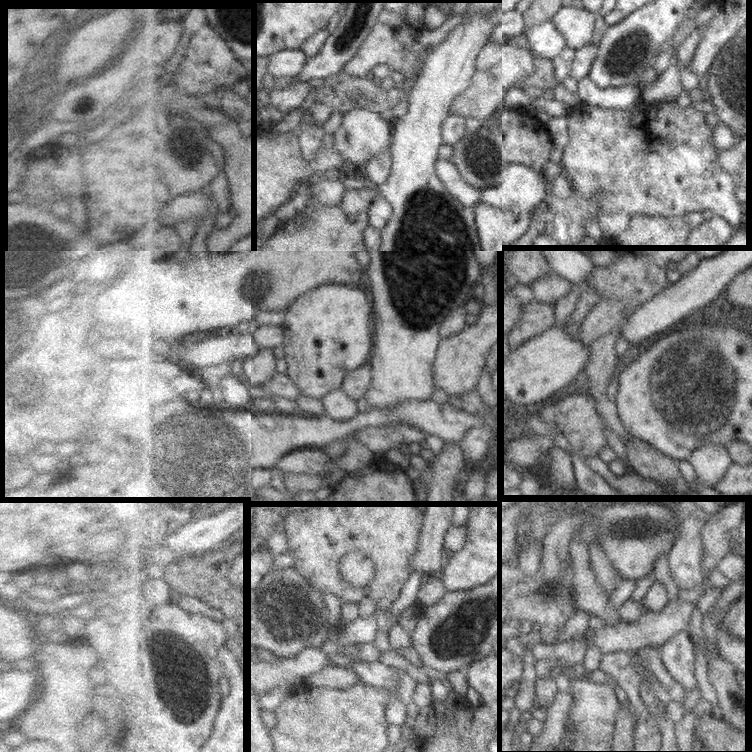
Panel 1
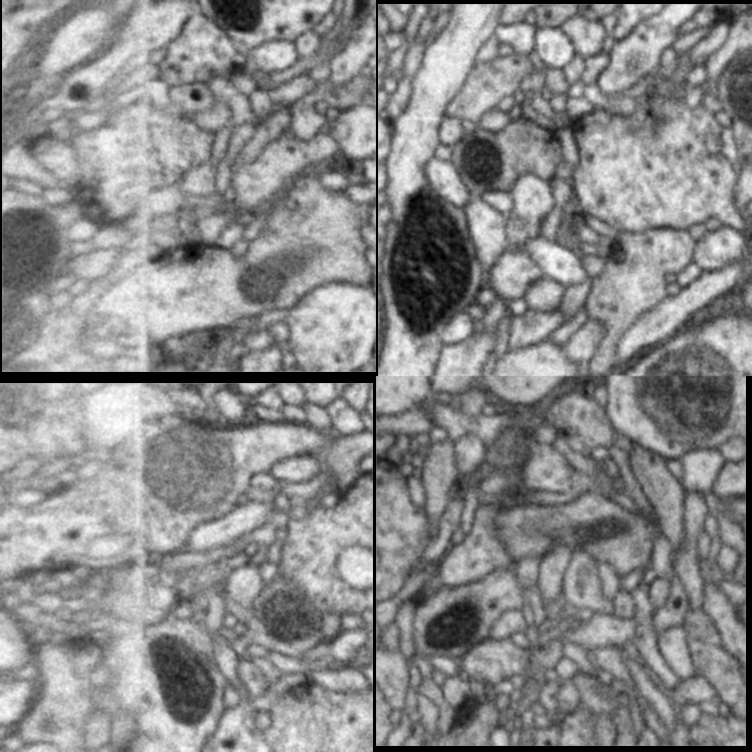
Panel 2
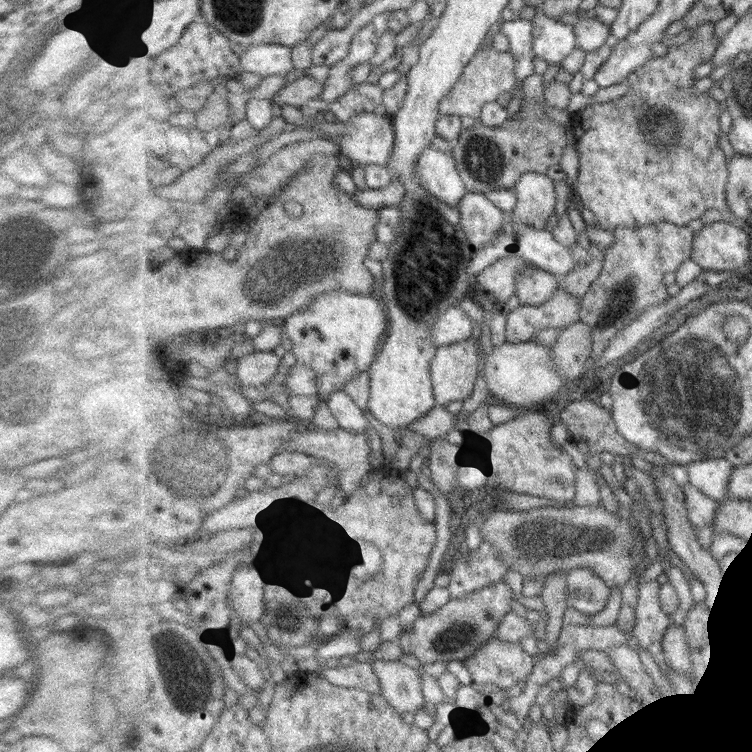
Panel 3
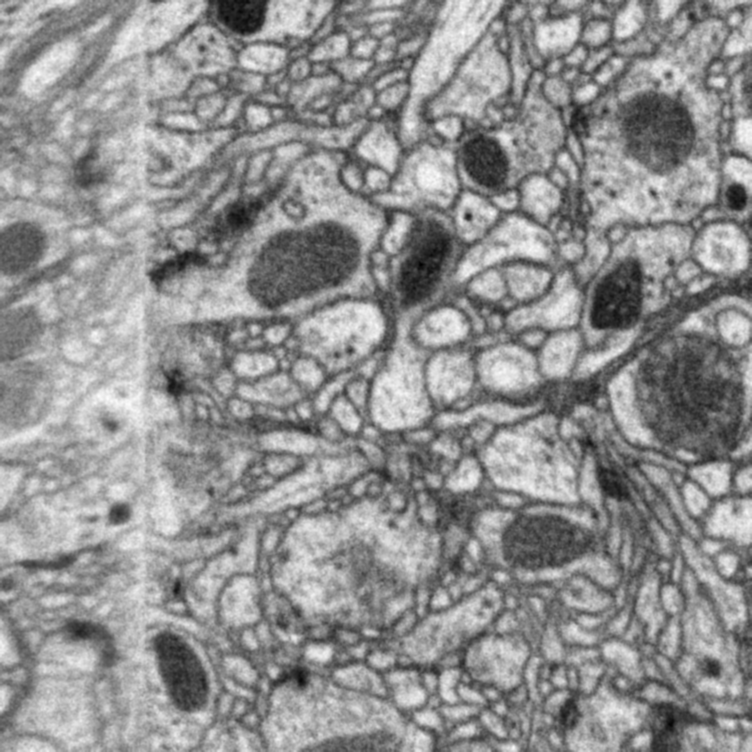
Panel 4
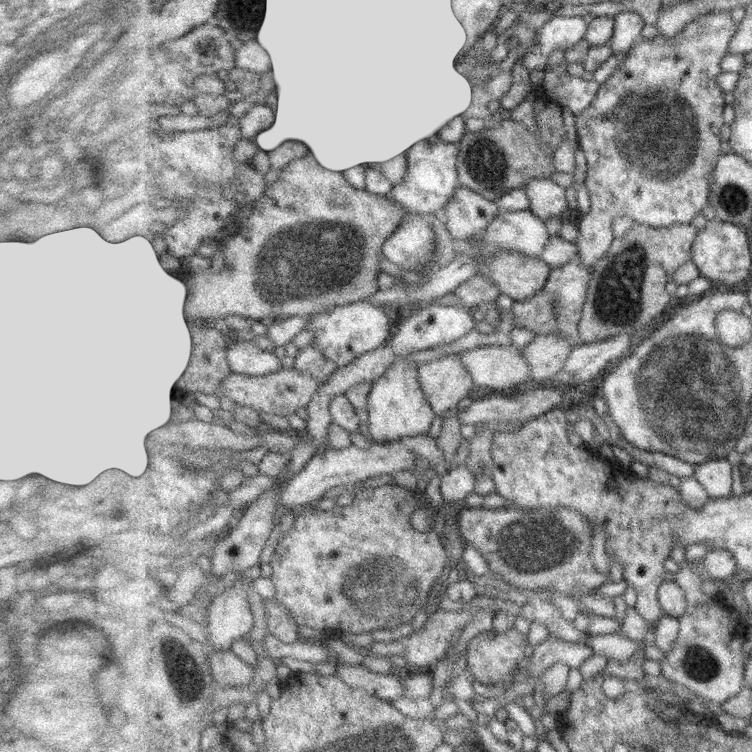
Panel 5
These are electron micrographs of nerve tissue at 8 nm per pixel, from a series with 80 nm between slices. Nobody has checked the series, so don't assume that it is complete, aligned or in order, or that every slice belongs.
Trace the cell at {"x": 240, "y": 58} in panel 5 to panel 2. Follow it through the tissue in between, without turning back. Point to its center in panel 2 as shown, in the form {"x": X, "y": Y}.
{"x": 279, "y": 56}

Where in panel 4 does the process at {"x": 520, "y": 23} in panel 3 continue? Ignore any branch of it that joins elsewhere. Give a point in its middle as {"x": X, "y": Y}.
{"x": 522, "y": 71}

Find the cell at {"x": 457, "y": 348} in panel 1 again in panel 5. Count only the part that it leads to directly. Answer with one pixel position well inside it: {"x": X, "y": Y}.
{"x": 445, "y": 380}

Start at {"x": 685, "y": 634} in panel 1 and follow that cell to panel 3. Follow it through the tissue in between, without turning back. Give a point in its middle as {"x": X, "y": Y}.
{"x": 676, "y": 647}

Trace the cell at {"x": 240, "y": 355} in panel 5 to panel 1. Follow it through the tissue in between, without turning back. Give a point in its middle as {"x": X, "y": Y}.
{"x": 255, "y": 371}

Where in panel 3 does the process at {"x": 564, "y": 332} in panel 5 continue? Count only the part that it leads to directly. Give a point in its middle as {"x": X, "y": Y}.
{"x": 563, "y": 310}

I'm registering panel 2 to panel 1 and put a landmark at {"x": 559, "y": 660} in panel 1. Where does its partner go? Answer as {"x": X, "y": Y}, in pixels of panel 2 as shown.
{"x": 560, "y": 656}

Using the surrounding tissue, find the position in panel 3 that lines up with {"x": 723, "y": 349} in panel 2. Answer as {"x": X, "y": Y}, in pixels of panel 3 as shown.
{"x": 722, "y": 345}

